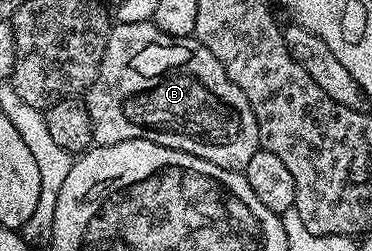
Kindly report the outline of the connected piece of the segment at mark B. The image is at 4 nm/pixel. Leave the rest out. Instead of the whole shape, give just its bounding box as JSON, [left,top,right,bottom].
[85,21,260,173]

